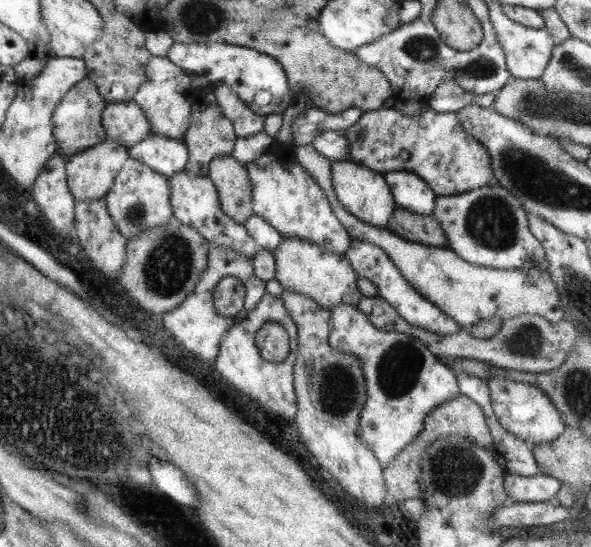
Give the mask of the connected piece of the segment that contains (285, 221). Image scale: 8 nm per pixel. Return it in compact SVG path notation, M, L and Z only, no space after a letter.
M275 142L246 169L252 186L253 213L273 226L282 238L302 238L339 254L346 252L352 238L332 212L325 191L297 162L291 145Z

